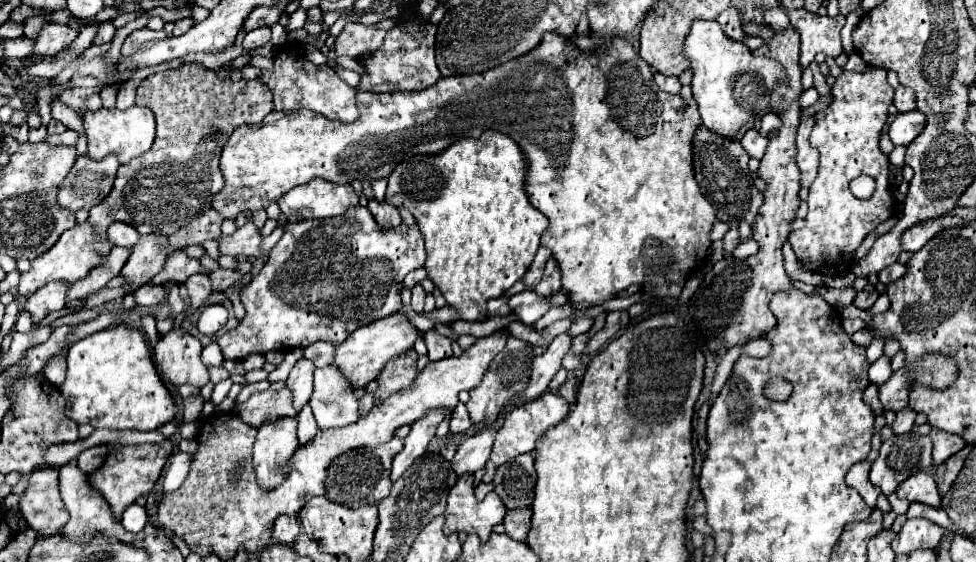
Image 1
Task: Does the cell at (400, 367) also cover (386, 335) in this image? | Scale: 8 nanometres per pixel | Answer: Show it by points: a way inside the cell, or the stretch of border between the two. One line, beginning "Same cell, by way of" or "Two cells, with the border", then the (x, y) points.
Two cells, with the border (377, 379), (381, 370), (384, 370), (384, 367), (390, 361), (402, 357), (404, 353), (408, 353), (409, 350), (413, 349)

